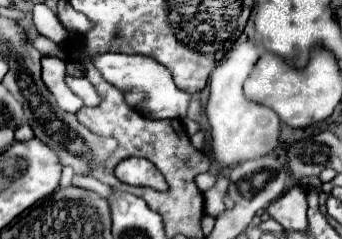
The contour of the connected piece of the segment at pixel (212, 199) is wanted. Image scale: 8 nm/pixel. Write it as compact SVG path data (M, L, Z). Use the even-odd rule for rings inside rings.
M217 182L211 190L207 190L203 196L205 196L205 214L207 216L213 216L217 218L219 214L225 212L225 204L223 204L223 196L227 192L227 186L229 182Z

